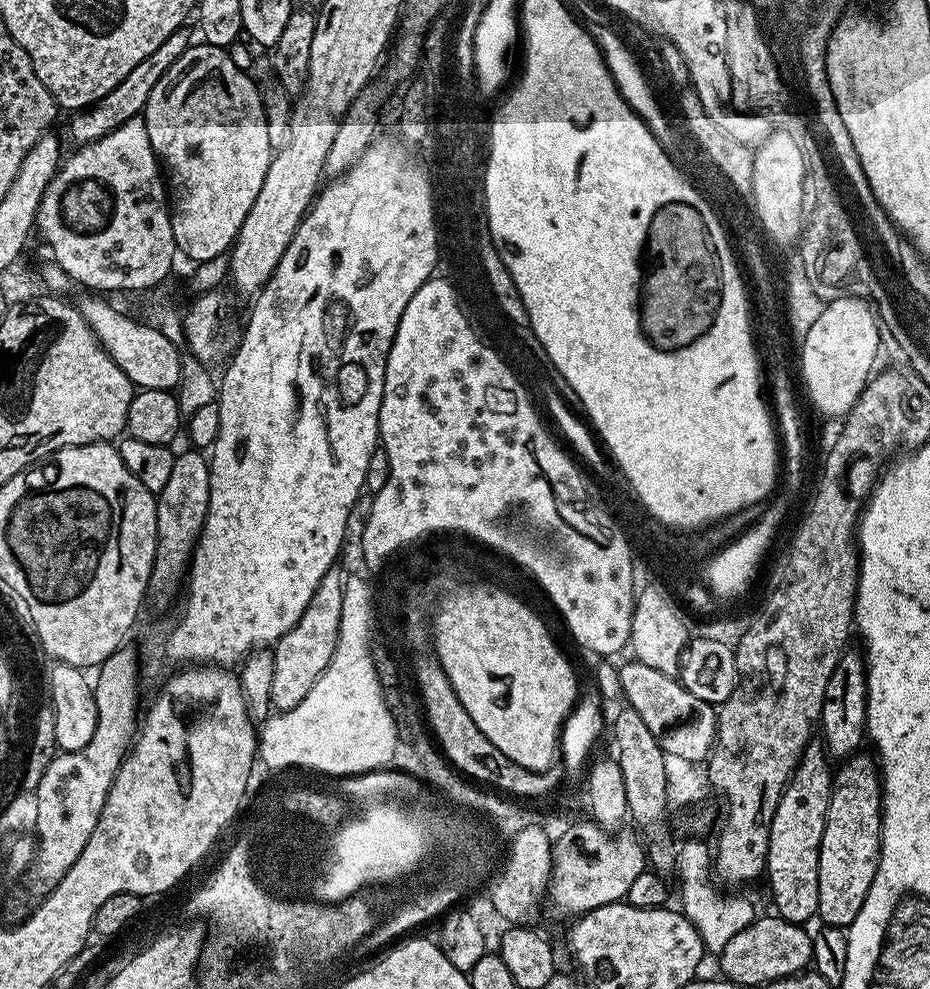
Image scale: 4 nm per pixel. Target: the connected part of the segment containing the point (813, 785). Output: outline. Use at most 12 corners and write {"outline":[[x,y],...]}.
{"outline":[[807,744],[770,822],[775,911],[818,913],[834,768]]}

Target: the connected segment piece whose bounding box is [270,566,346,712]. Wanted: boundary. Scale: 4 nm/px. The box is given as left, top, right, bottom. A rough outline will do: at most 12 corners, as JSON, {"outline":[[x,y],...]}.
{"outline":[[345,573],[318,582],[274,645],[276,712],[294,710],[342,639]]}

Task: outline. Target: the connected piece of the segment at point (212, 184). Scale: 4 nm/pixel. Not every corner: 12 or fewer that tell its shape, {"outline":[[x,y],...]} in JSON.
{"outline":[[196,42],[142,113],[177,249],[231,249],[274,155],[262,92]]}

